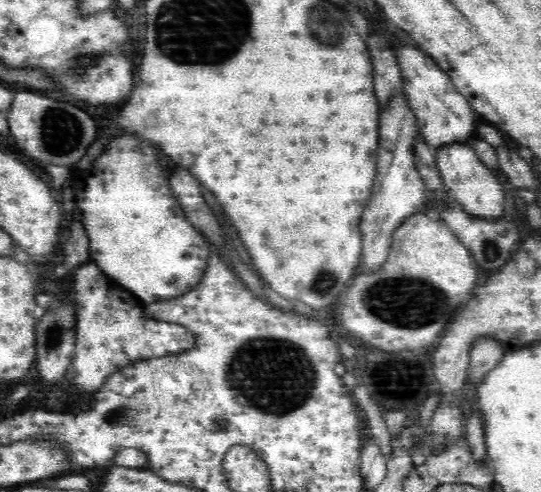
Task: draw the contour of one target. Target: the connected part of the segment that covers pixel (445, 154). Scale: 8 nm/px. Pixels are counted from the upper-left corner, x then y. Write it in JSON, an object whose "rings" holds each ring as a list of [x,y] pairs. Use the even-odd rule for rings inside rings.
{"rings":[[[461,144],[460,146],[441,147],[437,151],[436,165],[448,196],[454,198],[454,202],[467,214],[485,219],[489,223],[503,222],[505,216],[505,188],[495,178],[491,169],[485,167],[479,157],[475,155],[472,146]]]}

